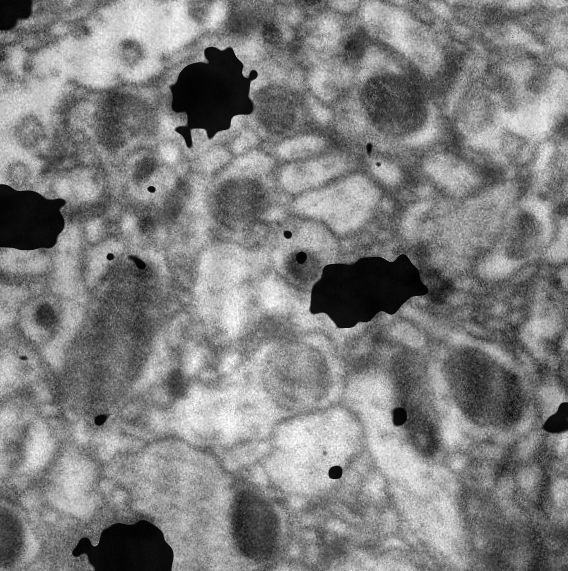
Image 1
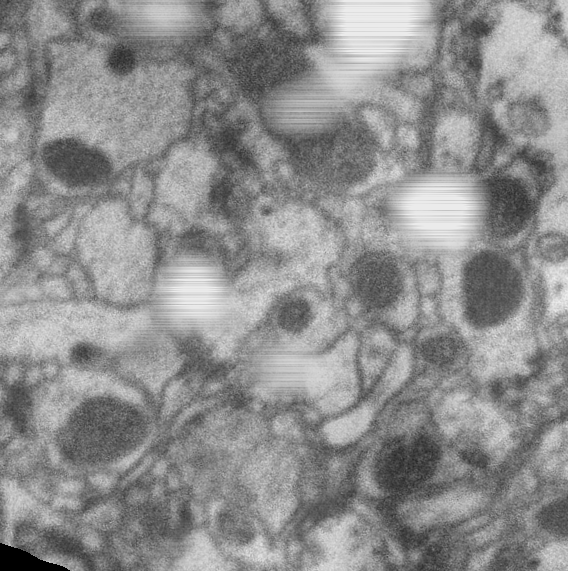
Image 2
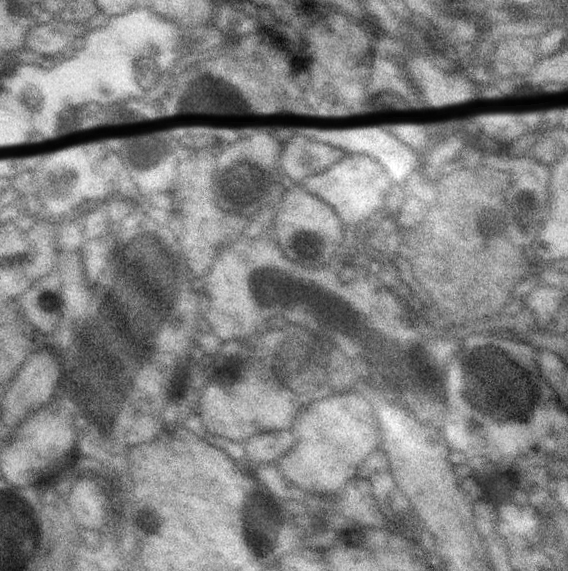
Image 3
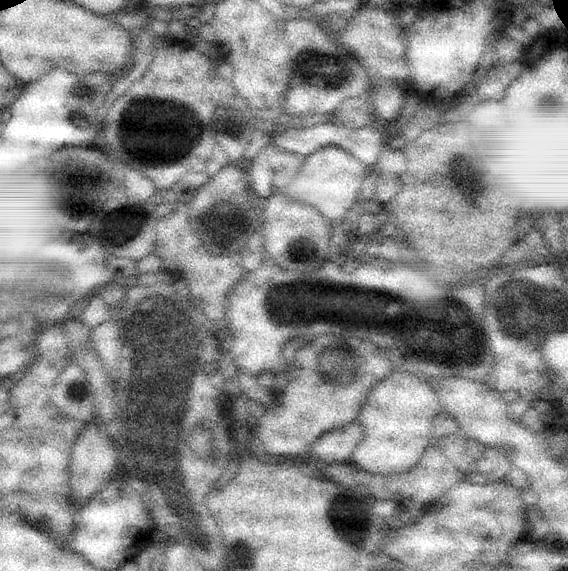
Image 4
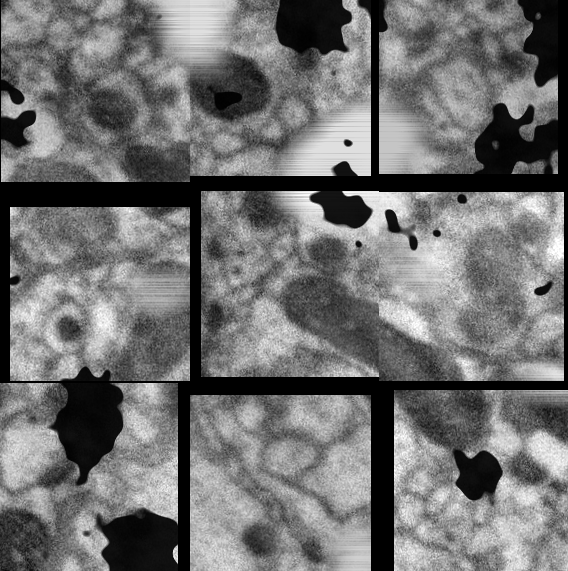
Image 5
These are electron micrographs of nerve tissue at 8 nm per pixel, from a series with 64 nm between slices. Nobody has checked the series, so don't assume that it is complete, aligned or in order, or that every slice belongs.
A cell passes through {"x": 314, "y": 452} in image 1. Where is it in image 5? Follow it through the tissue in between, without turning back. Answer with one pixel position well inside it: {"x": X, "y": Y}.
{"x": 349, "y": 479}

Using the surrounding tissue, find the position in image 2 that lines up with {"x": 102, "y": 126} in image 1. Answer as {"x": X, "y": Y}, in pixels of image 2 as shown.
{"x": 504, "y": 186}

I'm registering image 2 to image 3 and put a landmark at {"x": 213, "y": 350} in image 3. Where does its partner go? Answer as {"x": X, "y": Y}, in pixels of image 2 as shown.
{"x": 241, "y": 190}

